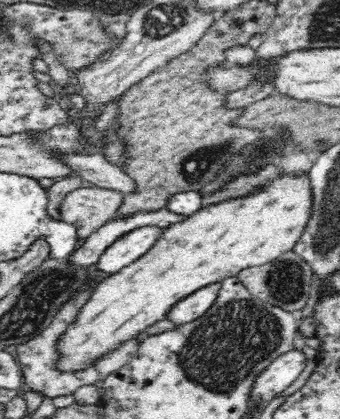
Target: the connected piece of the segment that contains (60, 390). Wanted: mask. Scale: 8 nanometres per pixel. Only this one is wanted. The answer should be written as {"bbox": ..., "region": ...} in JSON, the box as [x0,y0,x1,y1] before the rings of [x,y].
{"bbox":[17,290,141,398],"region":[[[92,290],[78,292],[73,298],[70,298],[54,316],[51,324],[41,332],[37,338],[32,338],[24,344],[17,345],[17,360],[24,376],[24,388],[41,393],[44,397],[57,398],[57,396],[69,396],[73,394],[81,386],[95,384],[97,380],[107,378],[111,373],[122,369],[129,361],[134,360],[138,354],[141,338],[135,337],[134,340],[127,341],[126,345],[121,346],[119,350],[110,354],[109,357],[103,358],[97,362],[97,365],[89,369],[82,370],[79,373],[61,373],[55,369],[52,363],[57,359],[56,342],[59,334],[63,334],[63,330],[67,328],[67,324],[75,318],[75,314],[79,312],[79,308],[87,302],[87,298],[91,296]]]}

